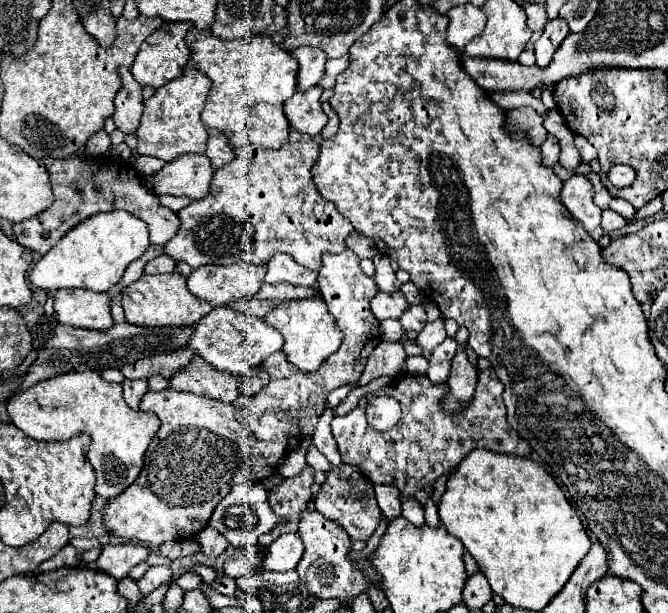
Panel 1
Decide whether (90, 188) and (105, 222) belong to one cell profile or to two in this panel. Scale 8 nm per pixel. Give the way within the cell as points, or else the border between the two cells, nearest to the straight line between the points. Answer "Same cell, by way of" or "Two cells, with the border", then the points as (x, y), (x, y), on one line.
Two cells, with the border (67, 234), (73, 227), (82, 223), (85, 219), (97, 215), (97, 213), (106, 213), (114, 210), (129, 212), (145, 223)

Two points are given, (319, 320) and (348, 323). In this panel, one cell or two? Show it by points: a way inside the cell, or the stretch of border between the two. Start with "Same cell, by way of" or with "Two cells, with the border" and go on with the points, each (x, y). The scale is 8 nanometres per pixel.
Two cells, with the border (325, 361), (341, 346), (343, 334), (341, 330), (336, 328), (325, 298), (321, 295), (321, 292), (317, 291)

